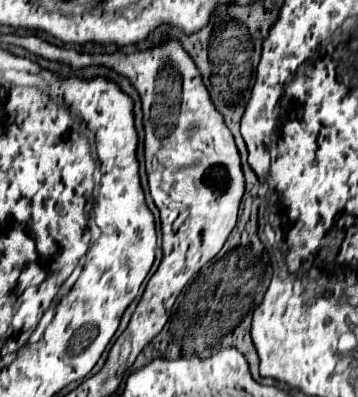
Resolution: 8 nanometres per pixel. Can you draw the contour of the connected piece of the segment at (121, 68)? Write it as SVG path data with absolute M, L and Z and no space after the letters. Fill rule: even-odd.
M15 37L13 39L15 45L21 45L23 49L27 49L33 55L45 57L49 61L57 61L57 63L65 63L71 65L73 69L81 69L81 67L109 67L115 73L127 77L133 87L137 89L141 101L143 101L143 127L145 127L145 161L147 161L147 177L149 177L149 193L161 213L161 223L163 223L163 259L159 269L155 271L155 275L149 279L143 297L135 309L135 313L131 315L131 321L123 333L125 337L131 337L131 355L129 361L133 363L135 357L143 351L143 347L163 329L163 325L167 323L169 315L171 315L171 307L175 303L175 297L179 295L179 291L185 287L185 283L211 259L219 253L219 249L223 247L225 239L229 237L229 233L233 231L235 223L237 223L237 213L239 213L239 203L241 197L245 193L245 177L243 177L243 169L241 169L241 157L239 151L235 147L233 135L229 133L229 129L223 123L223 117L219 115L219 111L213 107L209 93L203 85L201 73L195 67L193 59L181 49L181 45L177 41L167 41L165 45L159 45L151 51L143 51L143 53L133 53L133 55L81 55L75 51L65 51L59 49L51 43L45 43L37 37ZM189 207L191 215L189 221L185 221L177 233L171 233L171 223L177 217L177 213L181 209Z

